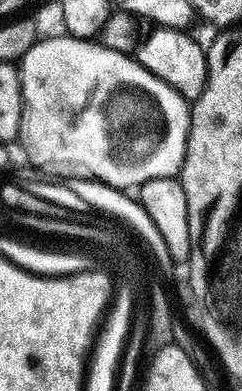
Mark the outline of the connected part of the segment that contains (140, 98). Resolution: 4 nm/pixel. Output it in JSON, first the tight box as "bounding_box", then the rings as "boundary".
{"bounding_box":[20,34,190,190],"boundary":[[[69,34],[54,36],[51,40],[39,39],[38,43],[24,54],[20,61],[22,73],[22,123],[24,125],[20,133],[20,145],[26,151],[29,167],[39,172],[51,172],[60,178],[74,177],[76,179],[98,180],[110,187],[134,190],[138,185],[148,182],[152,178],[177,177],[182,171],[186,143],[188,142],[188,130],[190,129],[190,104],[172,86],[168,86],[160,78],[148,71],[146,67],[138,63],[133,55],[108,50],[104,45],[93,39],[77,40]]]}

